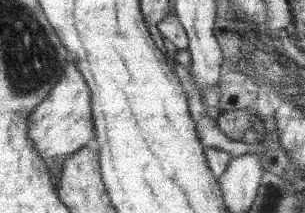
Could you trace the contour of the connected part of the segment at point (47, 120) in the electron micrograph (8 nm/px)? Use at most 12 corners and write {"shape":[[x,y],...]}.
{"shape":[[71,60],[28,117],[49,162],[94,139],[90,88]]}

